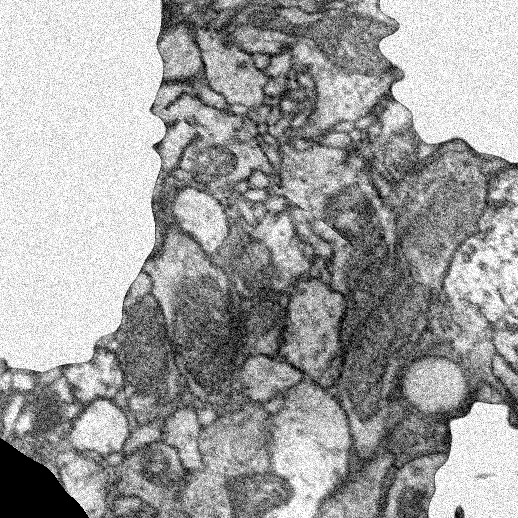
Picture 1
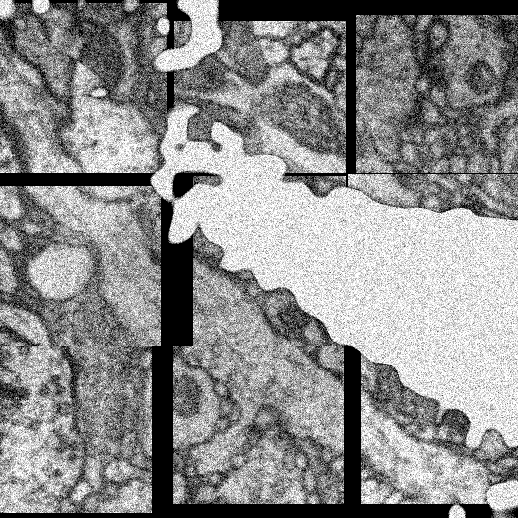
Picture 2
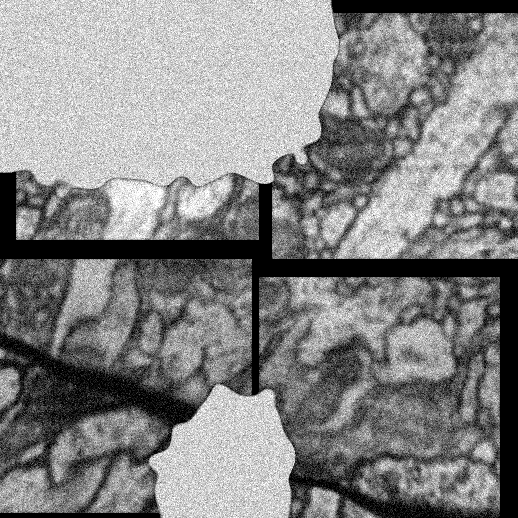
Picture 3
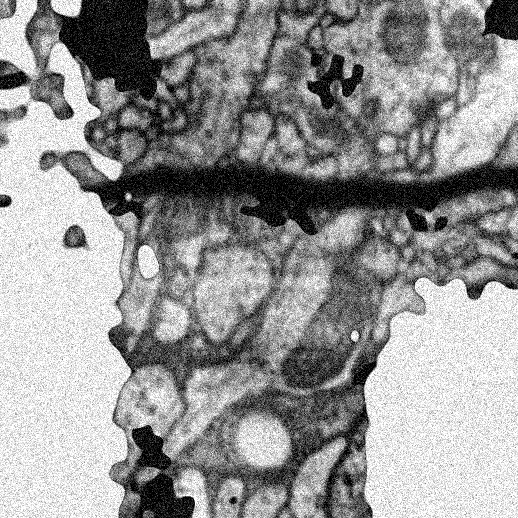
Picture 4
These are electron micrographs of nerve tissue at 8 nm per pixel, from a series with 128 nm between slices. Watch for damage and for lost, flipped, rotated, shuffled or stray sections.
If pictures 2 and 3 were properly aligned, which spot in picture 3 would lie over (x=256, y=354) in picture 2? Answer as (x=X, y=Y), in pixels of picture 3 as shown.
(x=317, y=298)

